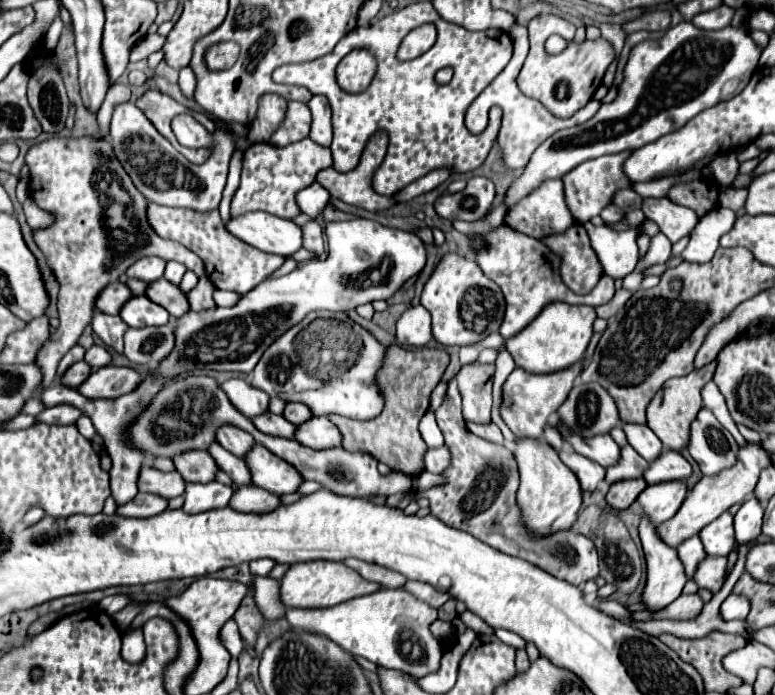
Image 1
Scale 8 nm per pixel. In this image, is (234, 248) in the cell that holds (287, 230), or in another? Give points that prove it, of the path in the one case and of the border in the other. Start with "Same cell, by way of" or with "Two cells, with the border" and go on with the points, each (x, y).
Two cells, with the border (224, 223), (226, 229), (234, 237), (244, 241), (244, 243), (257, 247), (266, 253), (275, 253), (284, 257)

